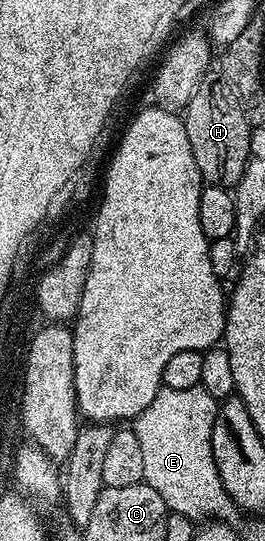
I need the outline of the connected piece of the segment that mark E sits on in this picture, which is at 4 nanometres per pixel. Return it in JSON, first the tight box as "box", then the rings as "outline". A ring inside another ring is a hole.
{"box":[134,385,230,523],"outline":[[[199,385],[189,389],[161,388],[150,404],[134,419],[138,443],[142,447],[143,484],[154,487],[154,491],[162,495],[169,511],[178,515],[186,515],[193,523],[215,518],[212,517],[215,513],[222,512],[230,505],[228,492],[224,490],[224,484],[218,475],[212,454],[212,428],[217,408],[217,398],[211,397]]]}

